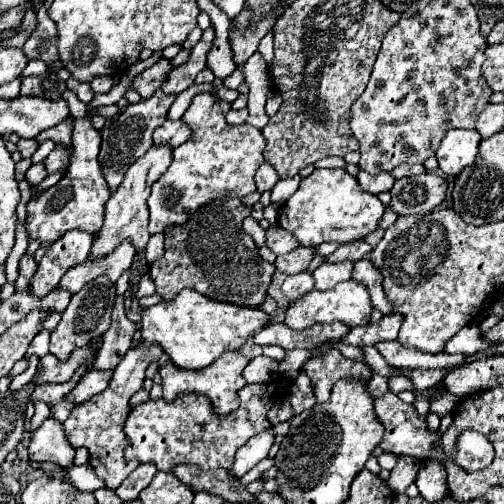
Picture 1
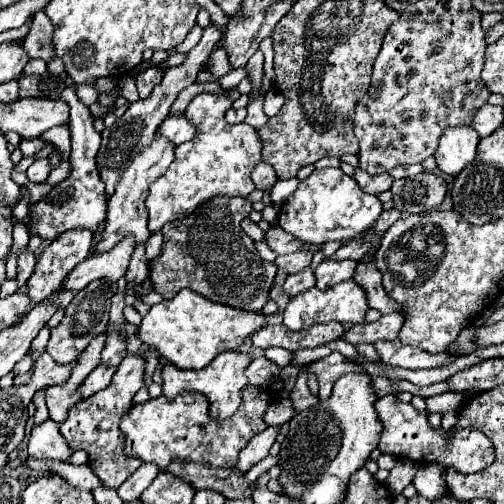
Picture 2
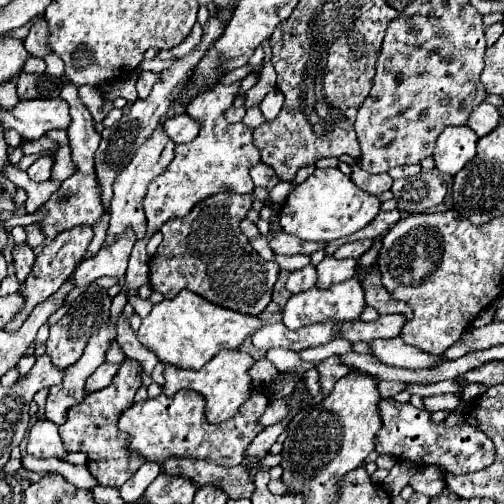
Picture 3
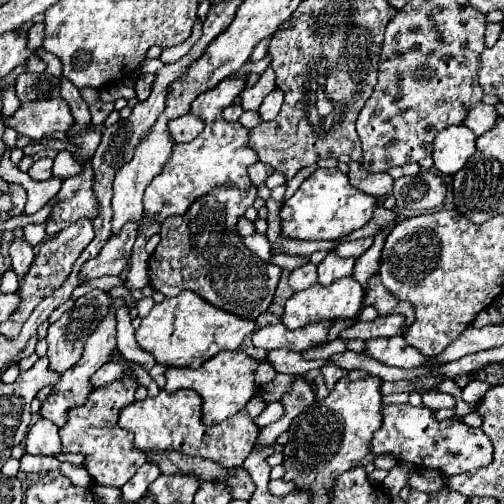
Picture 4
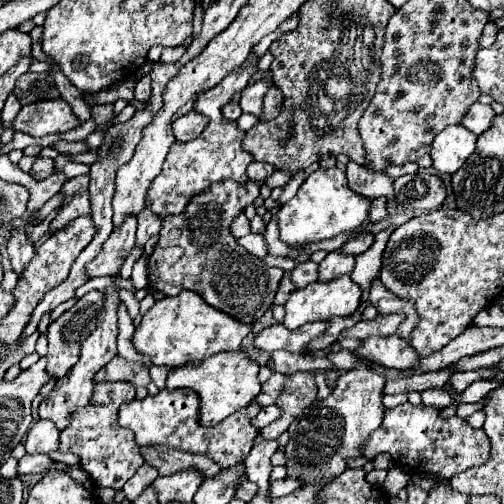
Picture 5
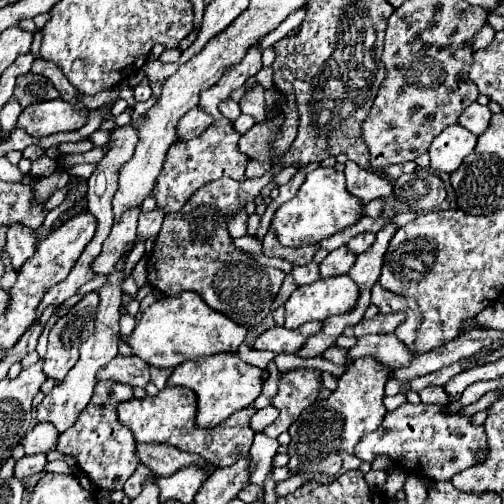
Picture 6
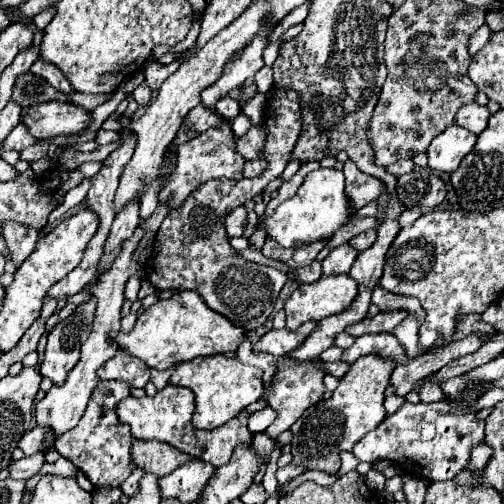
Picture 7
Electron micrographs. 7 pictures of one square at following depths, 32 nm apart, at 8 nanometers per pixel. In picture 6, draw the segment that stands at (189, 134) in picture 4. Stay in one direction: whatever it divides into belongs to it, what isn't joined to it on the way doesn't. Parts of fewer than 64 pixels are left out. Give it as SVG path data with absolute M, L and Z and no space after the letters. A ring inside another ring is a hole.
M192 108L178 124L178 136L182 140L200 136L210 124L214 122L214 118L210 114L206 114L202 108Z

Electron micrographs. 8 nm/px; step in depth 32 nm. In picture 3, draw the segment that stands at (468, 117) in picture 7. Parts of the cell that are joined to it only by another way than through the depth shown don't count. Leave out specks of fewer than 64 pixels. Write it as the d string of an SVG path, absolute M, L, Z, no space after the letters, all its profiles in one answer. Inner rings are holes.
M482 102L482 104L478 104L478 106L472 110L466 126L472 128L478 136L484 136L484 134L492 132L492 130L498 126L498 122L500 122L498 108Z

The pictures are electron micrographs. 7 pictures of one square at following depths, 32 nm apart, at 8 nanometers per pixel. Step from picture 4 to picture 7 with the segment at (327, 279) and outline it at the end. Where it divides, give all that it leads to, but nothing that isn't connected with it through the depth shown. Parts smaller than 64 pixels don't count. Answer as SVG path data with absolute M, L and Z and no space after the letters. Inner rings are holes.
M350 244L336 246L336 248L322 260L324 276L330 276L330 274L346 274L346 272L352 268L356 256L358 256L358 250L352 248Z

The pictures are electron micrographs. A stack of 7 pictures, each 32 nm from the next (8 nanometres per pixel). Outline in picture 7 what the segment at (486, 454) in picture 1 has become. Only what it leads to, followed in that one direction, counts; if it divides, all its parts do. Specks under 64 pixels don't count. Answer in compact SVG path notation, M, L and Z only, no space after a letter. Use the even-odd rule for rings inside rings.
M472 380L460 390L460 398L444 398L432 404L410 404L404 402L402 408L386 418L376 430L368 432L354 448L352 454L360 462L390 460L404 472L426 474L426 480L452 480L460 470L468 466L468 450L484 440L484 422L478 420L478 406L474 402L464 402L464 394L486 384L484 380Z

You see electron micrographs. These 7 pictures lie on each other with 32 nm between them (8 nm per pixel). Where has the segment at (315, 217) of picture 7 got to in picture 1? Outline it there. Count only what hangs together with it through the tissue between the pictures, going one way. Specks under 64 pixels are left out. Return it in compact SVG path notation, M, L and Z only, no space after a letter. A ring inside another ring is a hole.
M326 168L326 170L314 170L308 178L304 178L298 190L288 198L288 202L282 204L280 226L290 234L294 234L302 246L318 246L322 242L346 244L374 232L378 228L382 214L384 214L384 204L374 194L364 192L360 184L354 180L354 176L350 176L344 168Z

